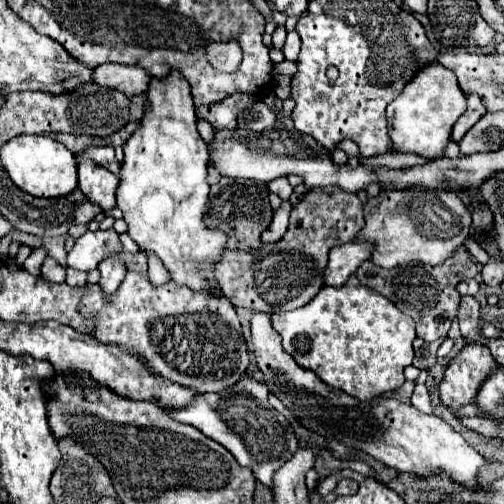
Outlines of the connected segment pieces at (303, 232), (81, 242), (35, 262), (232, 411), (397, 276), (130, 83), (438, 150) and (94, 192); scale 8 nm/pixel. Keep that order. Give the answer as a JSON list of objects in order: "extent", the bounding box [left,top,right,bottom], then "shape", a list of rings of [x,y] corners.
[{"extent":[215,186,363,312],"shape":[[[335,186],[329,188],[313,188],[301,204],[291,210],[287,234],[275,244],[263,244],[255,252],[241,252],[241,250],[225,250],[225,256],[215,262],[215,278],[233,306],[243,306],[255,312],[287,312],[299,306],[305,306],[313,296],[323,288],[323,270],[327,266],[327,254],[333,246],[353,242],[355,234],[363,228],[363,210],[361,200],[357,194],[345,194]]]},{"extent":[67,228,134,272],"shape":[[[113,228],[105,230],[105,232],[103,230],[97,230],[97,232],[87,230],[81,238],[75,240],[73,250],[67,254],[67,266],[81,270],[81,272],[89,272],[89,270],[97,268],[97,264],[101,260],[114,254],[119,254],[120,259],[126,264],[128,272],[134,270],[134,255],[121,253],[119,234]]]},{"extent":[23,248,47,274],"shape":[[[37,248],[31,252],[31,256],[23,262],[23,270],[27,270],[29,274],[39,274],[41,272],[41,264],[47,258],[47,250],[45,248]]]},{"extent":[169,376,297,490],"shape":[[[243,376],[233,388],[217,394],[199,394],[193,404],[183,410],[169,410],[169,414],[223,444],[241,466],[251,466],[255,478],[273,490],[273,474],[297,452],[297,440],[289,420],[267,402],[267,394],[269,390],[265,384]]]},{"extent":[355,246,477,342],"shape":[[[461,246],[461,250],[457,250],[457,254],[453,254],[453,258],[447,258],[445,262],[437,264],[435,268],[425,266],[425,264],[407,264],[407,266],[397,266],[397,268],[385,270],[385,268],[375,266],[371,260],[367,260],[355,272],[355,276],[359,278],[359,282],[363,286],[373,288],[381,296],[393,300],[401,312],[411,316],[417,326],[417,336],[425,342],[433,342],[437,338],[447,336],[449,326],[451,326],[453,318],[457,316],[459,300],[461,300],[461,296],[455,288],[461,280],[473,278],[475,274],[477,274],[477,264],[473,262],[473,258],[465,246]]]},{"extent":[93,64,151,96],"shape":[[[101,64],[93,70],[93,82],[99,86],[111,86],[123,94],[135,96],[143,94],[149,86],[151,76],[139,66],[121,66],[121,64]]]},{"extent":[387,62,467,160],"shape":[[[431,62],[387,106],[389,136],[401,152],[415,152],[429,160],[437,160],[443,156],[445,146],[451,140],[453,124],[465,110],[467,110],[467,96],[457,86],[457,76],[439,62]]]},{"extent":[79,162,119,212],"shape":[[[93,162],[79,164],[79,190],[89,198],[89,202],[97,204],[103,212],[115,208],[115,190],[119,186],[119,178]]]}]

